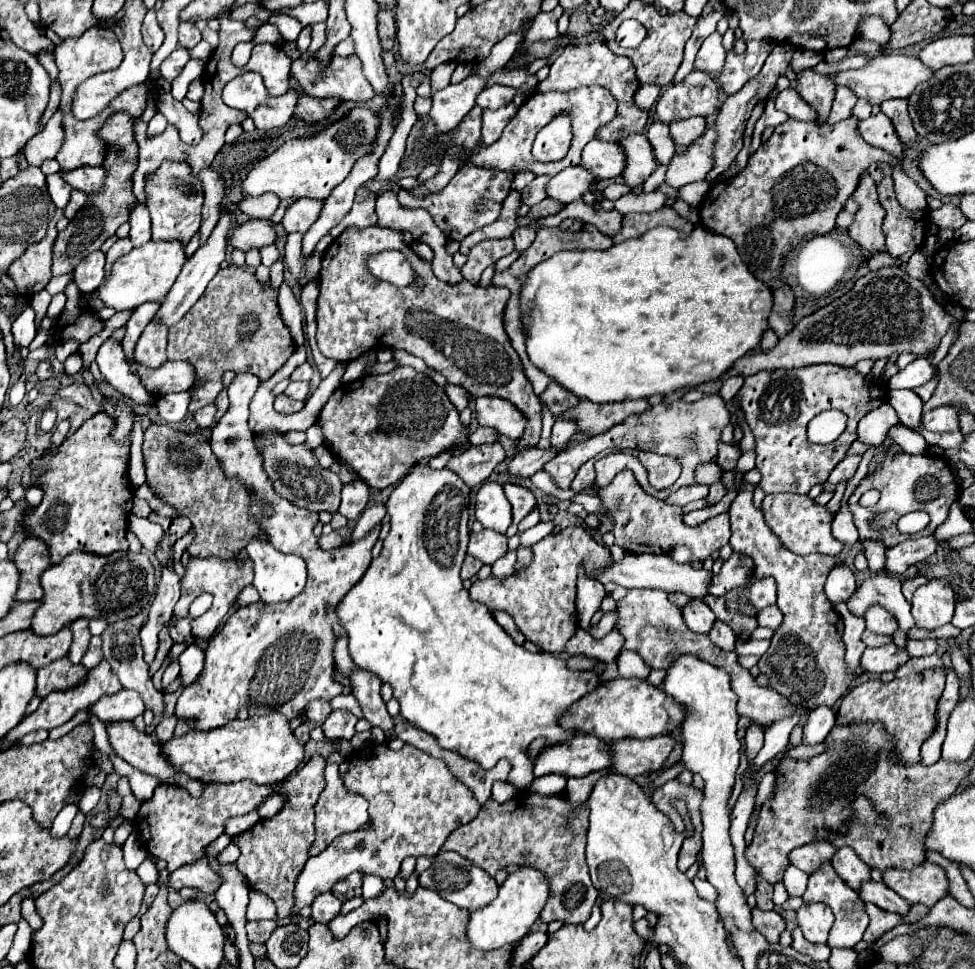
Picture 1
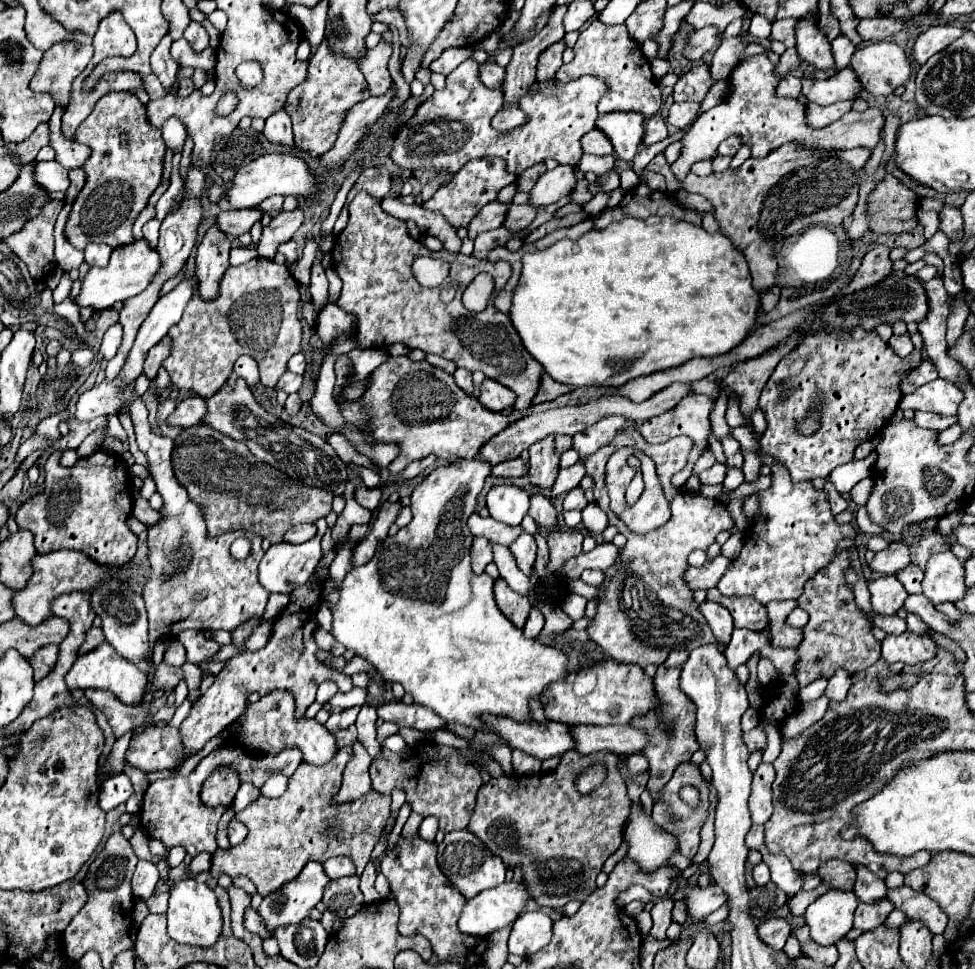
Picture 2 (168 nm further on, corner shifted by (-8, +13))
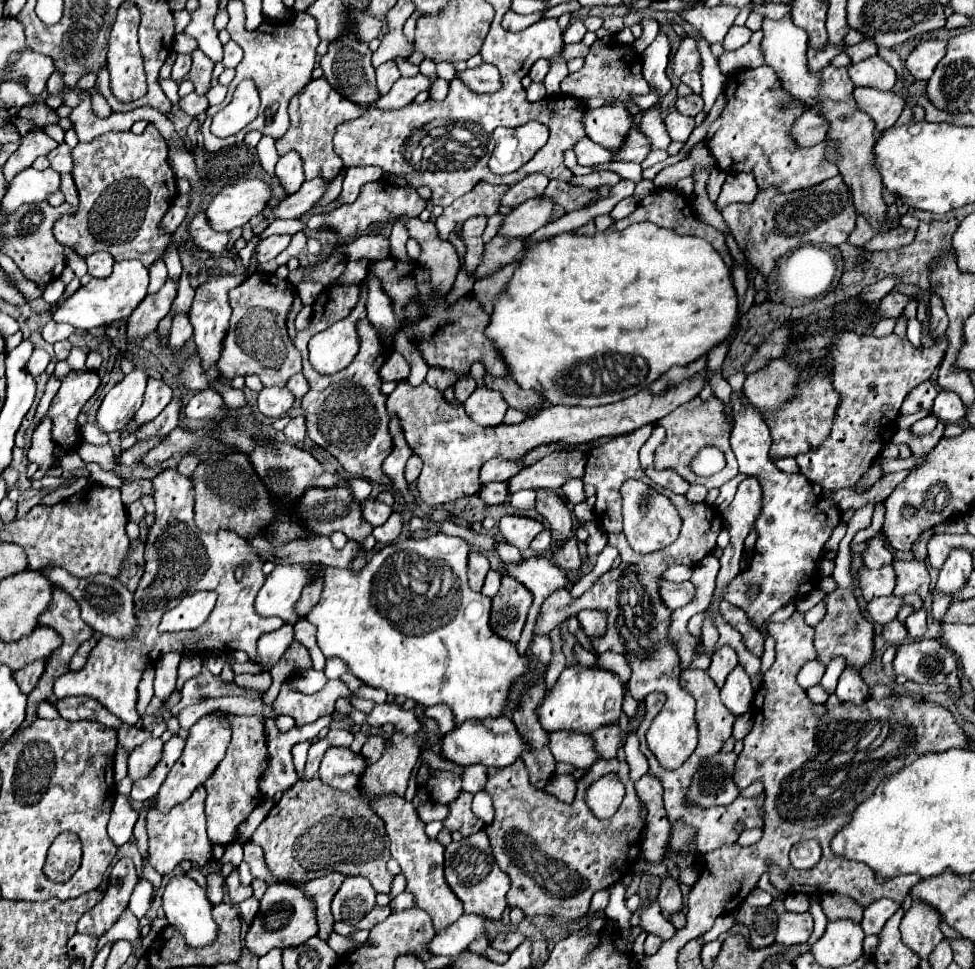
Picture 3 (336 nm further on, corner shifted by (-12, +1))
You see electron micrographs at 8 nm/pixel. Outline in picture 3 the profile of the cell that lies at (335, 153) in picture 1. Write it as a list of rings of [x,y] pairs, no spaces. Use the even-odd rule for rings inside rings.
[[[248,179],[224,187],[212,197],[206,209],[208,221],[216,231],[232,231],[246,225],[254,215],[260,215],[272,199],[272,187],[262,179]]]

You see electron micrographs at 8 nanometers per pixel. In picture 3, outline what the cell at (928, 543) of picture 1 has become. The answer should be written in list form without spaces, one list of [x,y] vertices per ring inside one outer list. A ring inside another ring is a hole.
[[[886,565],[876,571],[862,569],[858,579],[860,579],[860,589],[862,589],[862,595],[866,601],[872,601],[882,595],[890,595],[896,585],[896,573],[894,573],[892,565]]]

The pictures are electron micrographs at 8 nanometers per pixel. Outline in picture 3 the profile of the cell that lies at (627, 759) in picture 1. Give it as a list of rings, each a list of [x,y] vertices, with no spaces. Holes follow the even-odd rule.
[[[550,733],[550,751],[556,761],[564,761],[580,769],[588,769],[600,759],[594,739],[582,733]]]

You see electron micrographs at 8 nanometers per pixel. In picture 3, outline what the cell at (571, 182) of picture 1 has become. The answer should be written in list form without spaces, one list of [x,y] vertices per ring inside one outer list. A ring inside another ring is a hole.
[[[542,195],[536,199],[528,199],[522,205],[514,207],[510,215],[506,215],[498,233],[508,235],[508,237],[526,239],[536,229],[548,225],[548,221],[552,219],[552,209],[554,209],[552,197]]]

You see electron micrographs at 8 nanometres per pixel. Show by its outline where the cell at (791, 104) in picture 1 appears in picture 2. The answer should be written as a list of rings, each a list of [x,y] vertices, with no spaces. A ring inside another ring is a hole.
[[[846,67],[844,71],[840,71],[838,75],[830,77],[830,79],[802,79],[802,93],[806,95],[808,101],[818,103],[818,105],[832,105],[840,99],[858,99],[862,91],[862,83],[858,79],[858,75]]]

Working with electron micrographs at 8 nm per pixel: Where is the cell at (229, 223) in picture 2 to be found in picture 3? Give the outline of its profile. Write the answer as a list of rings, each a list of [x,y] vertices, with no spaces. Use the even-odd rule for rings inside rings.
[[[198,213],[190,225],[190,241],[196,249],[222,255],[228,245],[228,233],[216,233],[212,225],[208,225],[208,217],[204,213]]]

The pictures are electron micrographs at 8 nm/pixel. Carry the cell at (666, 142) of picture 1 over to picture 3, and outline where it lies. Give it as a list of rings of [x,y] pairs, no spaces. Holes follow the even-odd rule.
[[[630,129],[624,147],[614,153],[614,161],[634,161],[634,163],[642,163],[646,159],[646,155],[650,153],[650,145],[648,145],[648,137],[644,137],[644,133],[640,133],[640,129]],[[622,155],[622,157],[618,157]],[[626,155],[626,157],[624,157]],[[632,155],[642,155],[642,157],[632,157]]]

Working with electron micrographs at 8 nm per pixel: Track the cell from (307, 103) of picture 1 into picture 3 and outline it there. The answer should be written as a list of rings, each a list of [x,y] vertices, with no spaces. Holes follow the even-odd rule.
[[[324,77],[312,79],[296,97],[292,97],[292,101],[288,105],[290,129],[284,133],[284,137],[280,137],[276,141],[276,149],[280,155],[290,149],[298,151],[304,161],[306,179],[322,177],[326,181],[332,181],[344,167],[340,161],[340,155],[336,155],[336,151],[334,151],[334,143],[332,143],[336,127],[342,125],[344,121],[352,121],[352,119],[360,117],[364,111],[368,111],[368,105],[356,105],[354,101],[348,101],[344,95],[336,93],[336,89],[332,89],[332,85],[328,85],[328,81]]]

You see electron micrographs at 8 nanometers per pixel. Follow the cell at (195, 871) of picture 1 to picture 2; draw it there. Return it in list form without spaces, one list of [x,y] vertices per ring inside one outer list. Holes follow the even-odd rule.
[[[342,747],[328,765],[316,767],[302,763],[288,779],[288,789],[282,797],[266,799],[260,795],[254,803],[236,813],[235,819],[248,827],[248,837],[228,851],[218,849],[210,873],[214,877],[222,873],[230,877],[246,875],[260,895],[268,895],[272,889],[280,889],[280,885],[296,879],[308,861],[322,863],[336,855],[350,857],[358,869],[356,875],[362,875],[390,817],[390,795],[372,791],[356,801],[336,803],[332,797],[340,789],[344,765],[350,759],[352,747]]]

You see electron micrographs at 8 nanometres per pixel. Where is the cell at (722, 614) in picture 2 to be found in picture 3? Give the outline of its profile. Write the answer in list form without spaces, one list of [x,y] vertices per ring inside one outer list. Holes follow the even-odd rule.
[[[724,645],[714,653],[710,669],[708,669],[708,675],[714,679],[714,683],[718,687],[722,687],[724,681],[726,681],[726,675],[736,667],[736,663],[738,663],[736,651],[730,645]]]

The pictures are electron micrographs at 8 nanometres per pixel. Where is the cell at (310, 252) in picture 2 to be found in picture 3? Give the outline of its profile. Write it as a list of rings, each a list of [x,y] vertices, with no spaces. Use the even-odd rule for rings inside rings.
[[[302,281],[296,287],[296,291],[298,291],[298,297],[302,299],[304,305],[312,305],[316,301],[316,297],[324,291],[324,285],[320,285],[316,281]]]

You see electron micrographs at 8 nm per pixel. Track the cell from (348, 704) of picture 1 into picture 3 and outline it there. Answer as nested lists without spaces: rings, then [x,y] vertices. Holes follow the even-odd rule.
[[[332,715],[320,717],[314,723],[300,729],[294,727],[288,733],[280,733],[272,719],[264,721],[264,735],[266,735],[266,745],[268,745],[268,765],[264,769],[266,773],[260,779],[260,793],[264,799],[272,799],[274,793],[284,791],[288,789],[288,785],[294,785],[294,781],[298,781],[296,769],[292,765],[292,755],[290,755],[292,745],[314,739],[320,729],[332,723],[332,719],[334,719]]]

